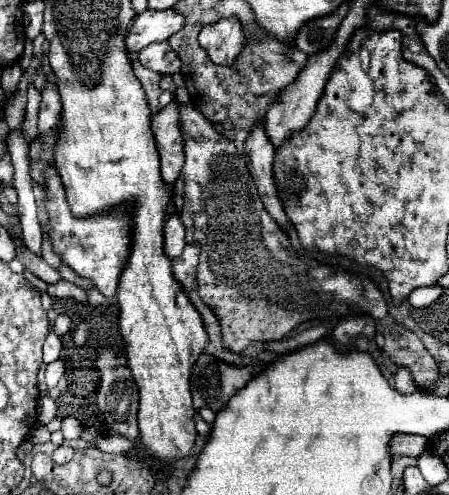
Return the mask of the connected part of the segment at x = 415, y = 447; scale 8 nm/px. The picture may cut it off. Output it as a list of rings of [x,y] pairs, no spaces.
[[[396,433],[390,441],[390,453],[392,455],[408,455],[408,457],[420,457],[426,449],[426,437],[422,435],[402,435]]]

